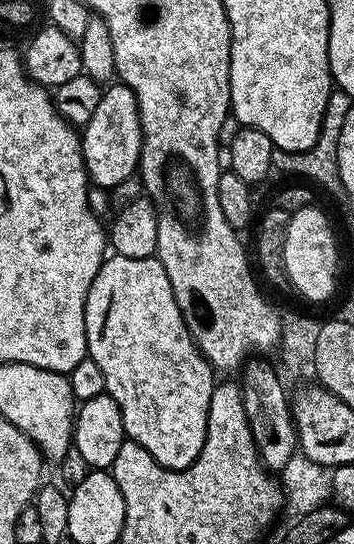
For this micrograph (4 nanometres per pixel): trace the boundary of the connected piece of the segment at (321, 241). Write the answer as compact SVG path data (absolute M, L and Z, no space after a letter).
M317 206L292 213L283 246L283 262L288 283L309 300L325 300L337 288L337 240L329 220Z

